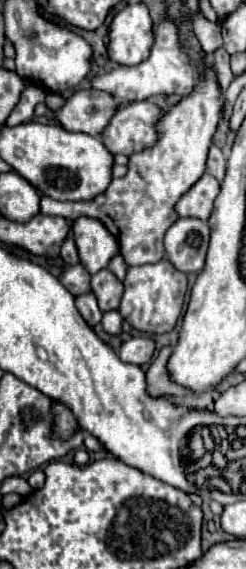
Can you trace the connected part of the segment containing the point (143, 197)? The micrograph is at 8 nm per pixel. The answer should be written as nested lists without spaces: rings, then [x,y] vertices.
[[[207,68],[205,78],[197,84],[191,96],[185,96],[157,124],[161,132],[157,146],[129,158],[129,172],[125,178],[113,178],[107,192],[89,202],[59,202],[45,196],[41,200],[41,212],[63,216],[67,220],[77,220],[79,216],[95,218],[117,238],[121,254],[129,266],[159,262],[165,256],[163,236],[179,218],[175,204],[203,176],[211,138],[221,114],[223,102],[215,70]]]

